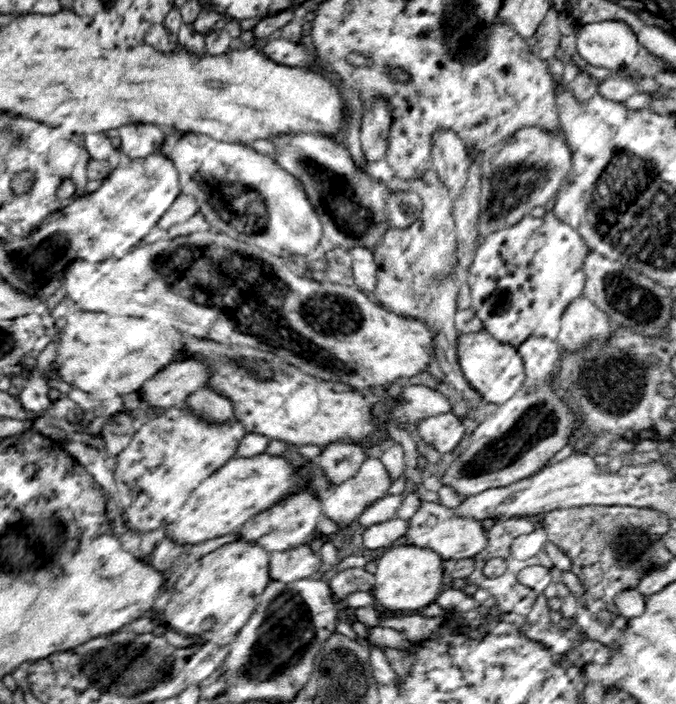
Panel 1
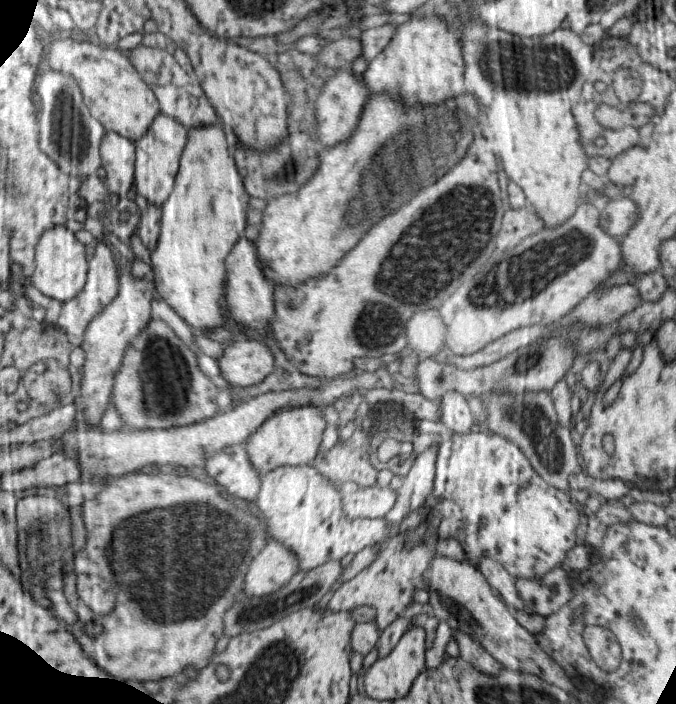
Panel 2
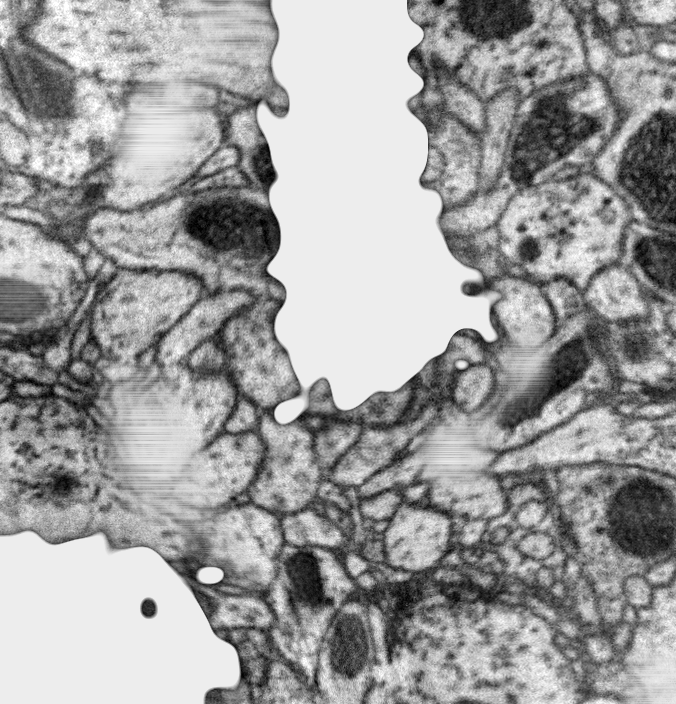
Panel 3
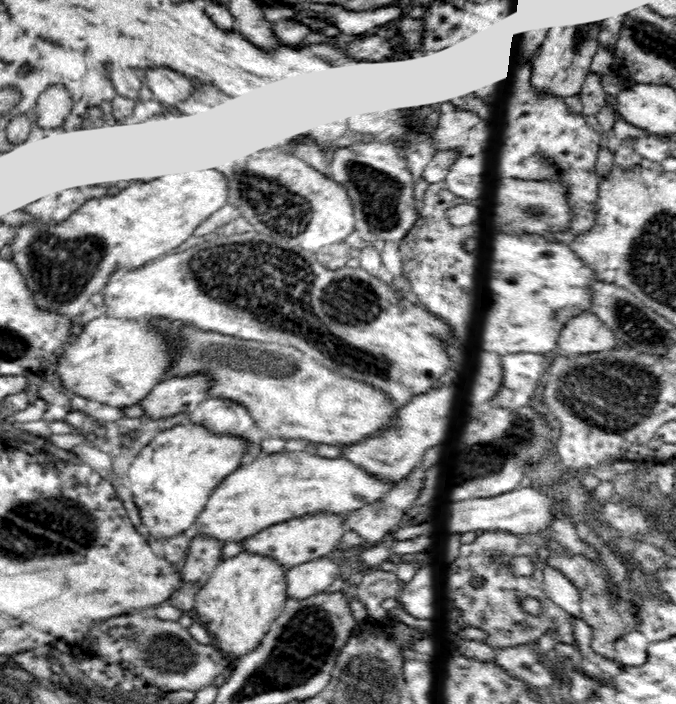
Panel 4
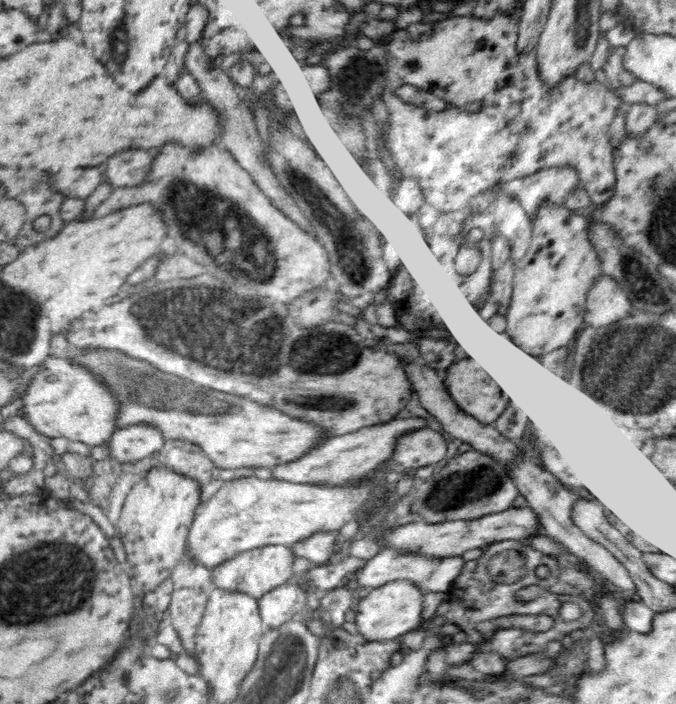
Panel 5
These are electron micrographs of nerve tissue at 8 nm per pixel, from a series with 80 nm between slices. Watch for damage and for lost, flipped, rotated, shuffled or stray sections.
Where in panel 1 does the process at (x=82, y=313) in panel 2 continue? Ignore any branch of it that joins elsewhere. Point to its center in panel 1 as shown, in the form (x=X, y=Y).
(x=433, y=527)

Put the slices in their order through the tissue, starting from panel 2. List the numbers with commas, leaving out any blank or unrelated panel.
2, 5, 4, 1, 3

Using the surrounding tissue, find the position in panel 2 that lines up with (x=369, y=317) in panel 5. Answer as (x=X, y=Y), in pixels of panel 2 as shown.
(x=397, y=376)

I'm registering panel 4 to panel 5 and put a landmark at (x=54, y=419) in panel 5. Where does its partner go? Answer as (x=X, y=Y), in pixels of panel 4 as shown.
(x=69, y=383)

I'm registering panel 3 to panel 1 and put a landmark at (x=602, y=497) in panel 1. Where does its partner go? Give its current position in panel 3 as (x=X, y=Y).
(x=611, y=459)

